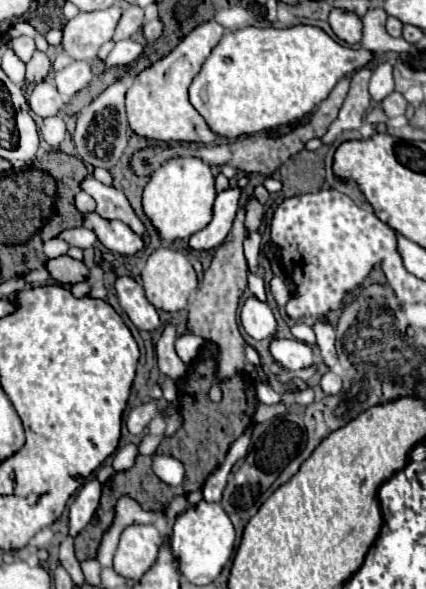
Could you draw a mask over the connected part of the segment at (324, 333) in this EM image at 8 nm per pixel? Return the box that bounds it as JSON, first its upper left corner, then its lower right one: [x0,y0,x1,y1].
[314,319,338,367]

